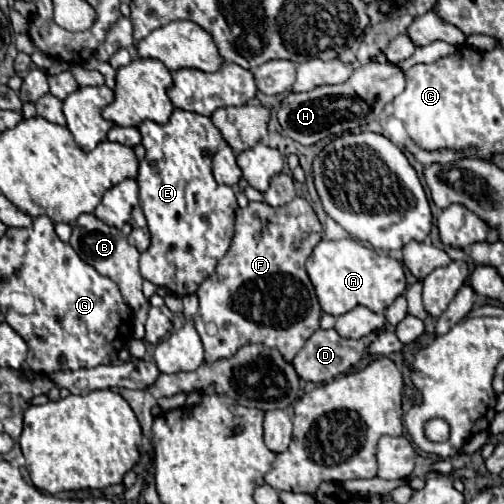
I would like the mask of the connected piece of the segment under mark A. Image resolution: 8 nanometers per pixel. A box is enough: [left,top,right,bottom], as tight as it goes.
[307,240,407,316]

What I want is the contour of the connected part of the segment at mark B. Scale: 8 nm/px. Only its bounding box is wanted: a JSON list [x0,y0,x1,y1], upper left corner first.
[69,214,145,310]

